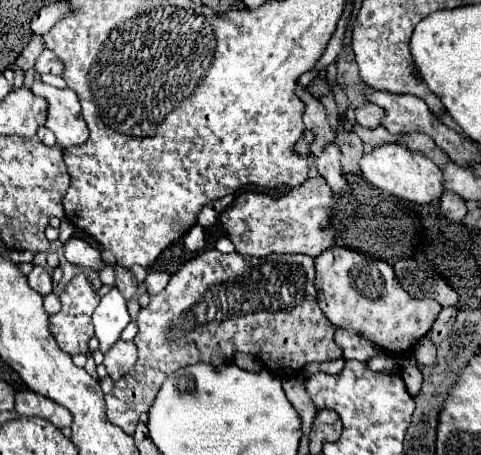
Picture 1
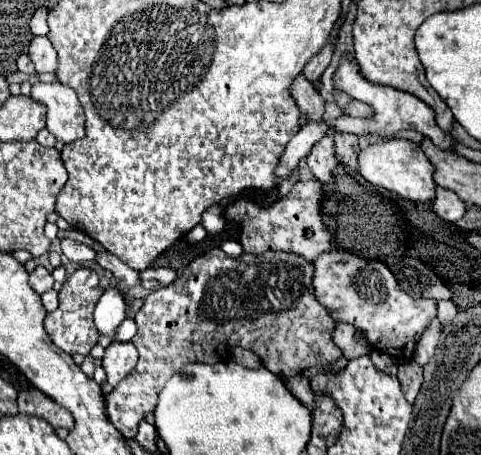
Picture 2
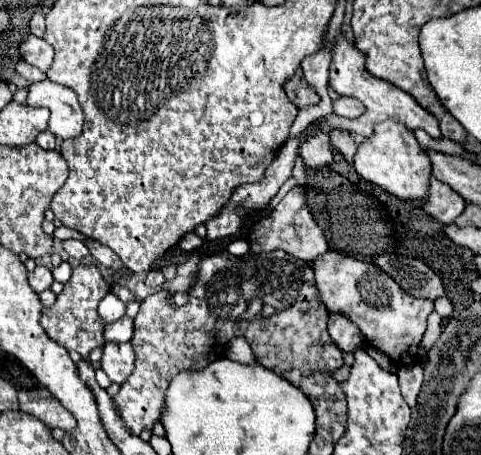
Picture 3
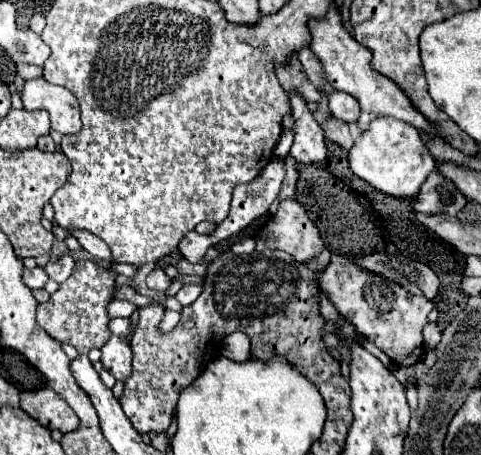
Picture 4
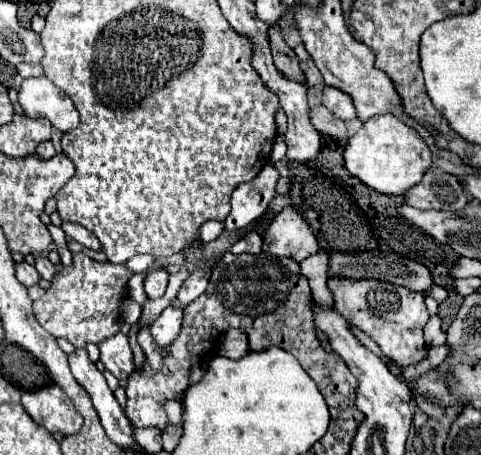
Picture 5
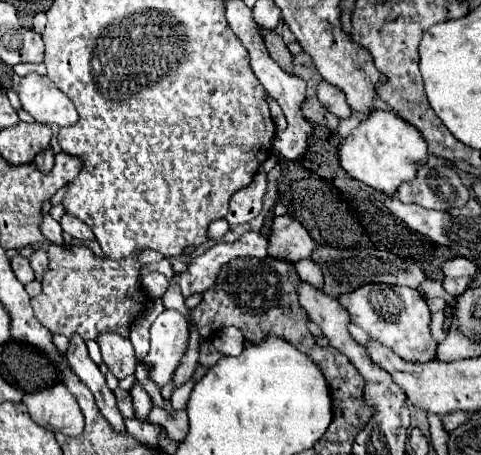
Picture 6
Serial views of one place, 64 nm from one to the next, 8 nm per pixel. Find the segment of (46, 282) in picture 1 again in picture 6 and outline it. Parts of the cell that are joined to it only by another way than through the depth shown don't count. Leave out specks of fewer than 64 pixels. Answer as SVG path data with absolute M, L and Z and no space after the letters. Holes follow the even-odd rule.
M14 256L10 262L12 262L12 270L14 270L16 278L18 278L24 286L34 280L34 270L32 270L28 258L24 258L24 256Z

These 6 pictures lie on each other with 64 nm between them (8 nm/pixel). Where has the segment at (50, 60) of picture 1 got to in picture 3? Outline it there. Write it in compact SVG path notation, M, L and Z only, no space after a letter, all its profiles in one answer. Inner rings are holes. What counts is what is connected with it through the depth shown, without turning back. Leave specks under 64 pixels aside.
M28 36L28 38L22 42L20 52L22 52L22 58L24 58L26 62L34 64L34 66L40 68L42 72L46 72L46 70L52 66L54 48L52 48L44 38Z

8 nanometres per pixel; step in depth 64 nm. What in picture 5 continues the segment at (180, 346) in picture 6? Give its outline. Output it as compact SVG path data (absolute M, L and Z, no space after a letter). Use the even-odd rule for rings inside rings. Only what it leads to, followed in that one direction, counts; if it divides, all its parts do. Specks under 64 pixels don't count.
M168 306L150 326L152 338L156 340L156 344L160 344L162 348L172 344L174 338L180 332L180 324L183 321L183 310L173 306Z

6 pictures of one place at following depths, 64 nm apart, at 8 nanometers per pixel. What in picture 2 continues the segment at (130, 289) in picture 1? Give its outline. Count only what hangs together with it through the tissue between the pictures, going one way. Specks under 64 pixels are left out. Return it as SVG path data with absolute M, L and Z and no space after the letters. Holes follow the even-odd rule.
M98 254L98 264L102 266L102 268L108 268L114 276L116 276L116 286L118 286L118 290L122 292L122 294L128 294L128 290L130 288L134 288L136 286L136 282L138 282L138 272L136 270L132 270L130 266L126 266L122 260L118 260L116 256L112 256L112 254Z

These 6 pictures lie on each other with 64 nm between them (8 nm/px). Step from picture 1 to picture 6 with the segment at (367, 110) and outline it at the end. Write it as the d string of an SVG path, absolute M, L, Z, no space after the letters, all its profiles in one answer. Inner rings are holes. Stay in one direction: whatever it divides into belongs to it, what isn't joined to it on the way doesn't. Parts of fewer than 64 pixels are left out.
M320 82L318 84L318 100L322 102L322 106L326 106L338 118L350 118L352 116L352 108L346 102L344 92L338 90L338 88L334 88L328 82Z

